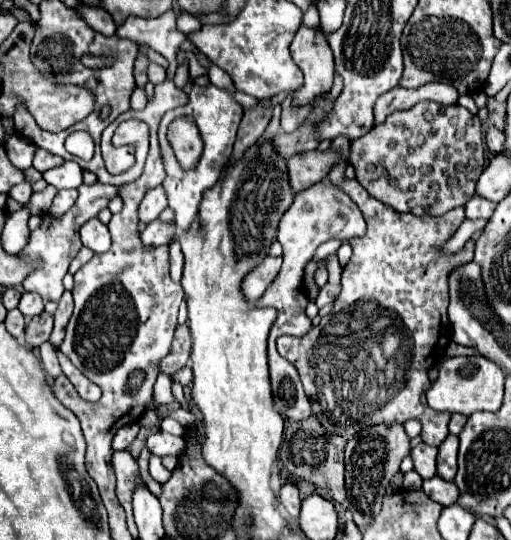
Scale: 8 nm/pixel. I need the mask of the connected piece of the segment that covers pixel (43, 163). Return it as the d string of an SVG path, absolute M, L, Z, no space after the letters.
M37 149L35 159L33 159L33 167L37 171L43 173L43 171L53 169L53 167L59 167L59 165L63 165L63 159L61 157L57 157L57 155L53 155L53 153L45 151L45 149Z

